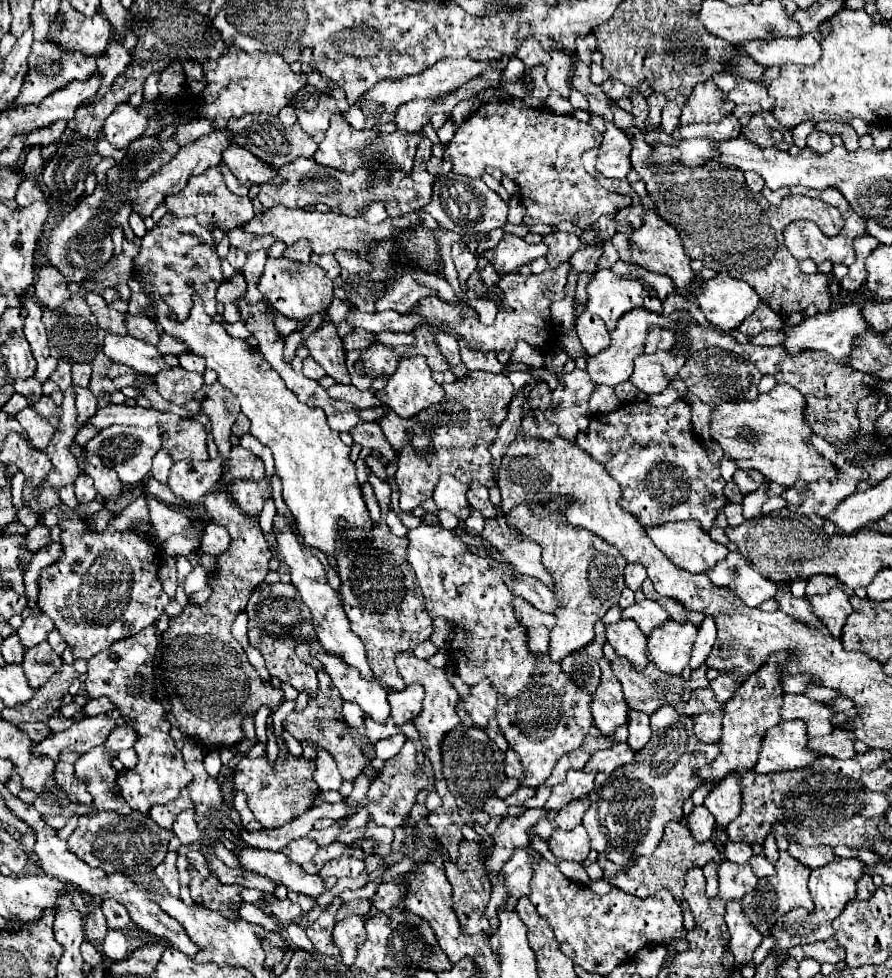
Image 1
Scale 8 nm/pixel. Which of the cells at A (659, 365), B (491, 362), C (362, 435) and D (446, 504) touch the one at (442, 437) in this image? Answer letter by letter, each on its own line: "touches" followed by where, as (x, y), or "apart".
A: apart
B: touches (487, 371)
C: touches (385, 436)
D: touches (448, 474)

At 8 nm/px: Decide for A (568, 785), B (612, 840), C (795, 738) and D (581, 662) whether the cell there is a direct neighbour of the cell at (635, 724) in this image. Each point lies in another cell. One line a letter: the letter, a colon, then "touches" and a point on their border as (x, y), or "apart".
A: apart
B: touches (650, 735)
C: apart
D: apart

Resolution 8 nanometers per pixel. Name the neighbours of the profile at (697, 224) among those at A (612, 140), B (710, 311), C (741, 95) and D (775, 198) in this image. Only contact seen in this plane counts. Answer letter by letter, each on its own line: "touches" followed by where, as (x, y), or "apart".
A: touches (626, 136)
B: touches (744, 282)
C: apart
D: touches (769, 202)

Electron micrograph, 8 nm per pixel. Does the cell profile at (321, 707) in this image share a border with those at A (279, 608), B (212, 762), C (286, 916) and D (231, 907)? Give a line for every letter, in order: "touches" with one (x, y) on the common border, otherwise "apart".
A: touches (317, 685)
B: apart
C: apart
D: apart

